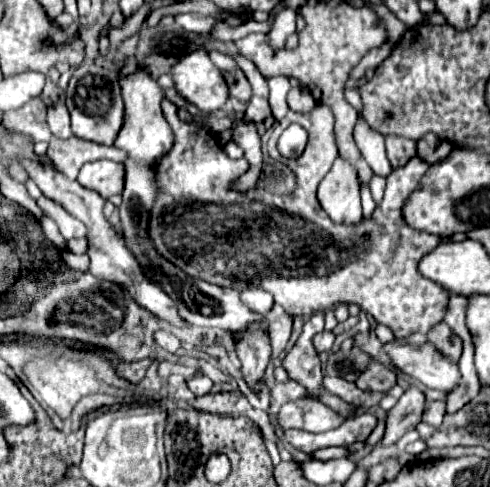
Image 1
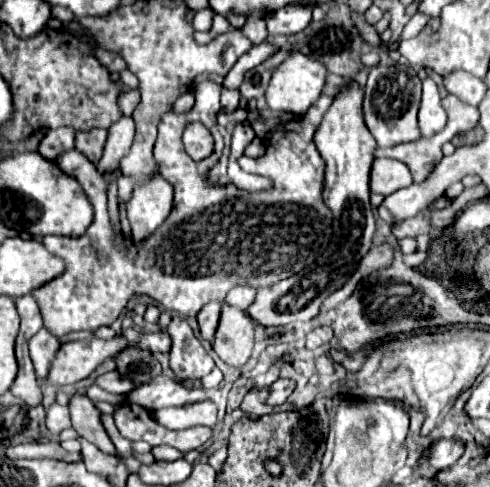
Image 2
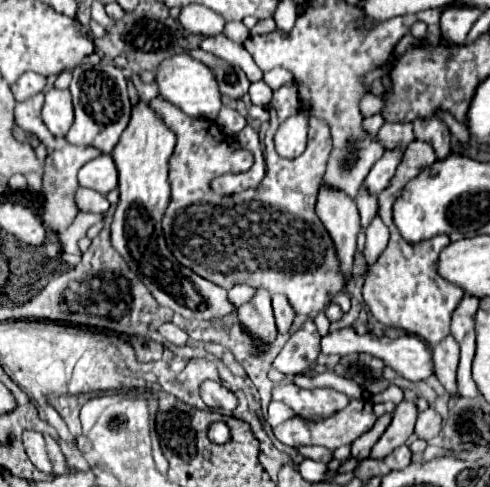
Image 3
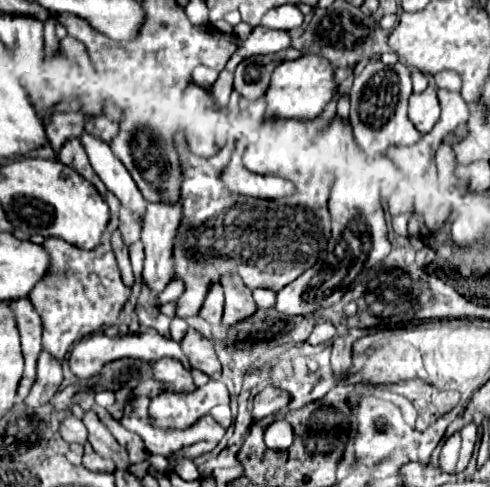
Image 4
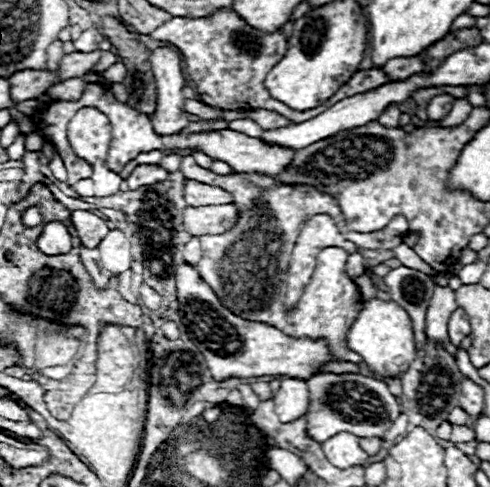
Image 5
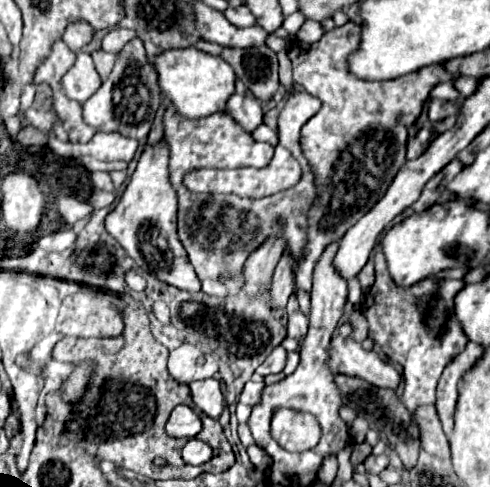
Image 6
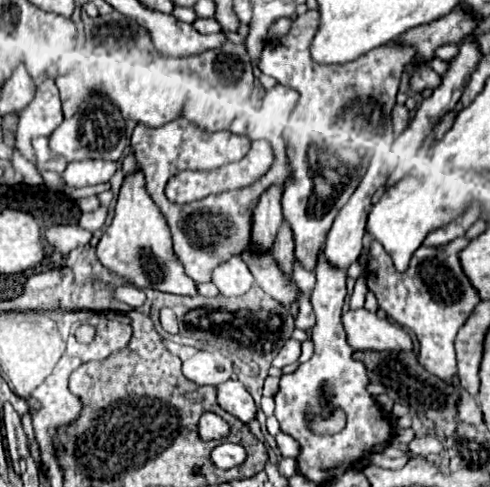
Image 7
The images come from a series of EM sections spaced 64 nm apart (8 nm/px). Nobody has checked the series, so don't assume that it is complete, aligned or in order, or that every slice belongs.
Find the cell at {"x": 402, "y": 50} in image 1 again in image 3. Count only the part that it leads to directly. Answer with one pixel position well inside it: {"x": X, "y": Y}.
{"x": 427, "y": 78}

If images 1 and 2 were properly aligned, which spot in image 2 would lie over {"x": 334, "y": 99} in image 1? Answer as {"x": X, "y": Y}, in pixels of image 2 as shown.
{"x": 155, "y": 99}

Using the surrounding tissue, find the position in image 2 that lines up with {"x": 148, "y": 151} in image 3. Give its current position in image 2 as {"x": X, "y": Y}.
{"x": 341, "y": 151}

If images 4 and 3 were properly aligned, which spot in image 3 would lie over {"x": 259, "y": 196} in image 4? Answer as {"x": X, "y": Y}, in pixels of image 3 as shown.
{"x": 238, "y": 194}

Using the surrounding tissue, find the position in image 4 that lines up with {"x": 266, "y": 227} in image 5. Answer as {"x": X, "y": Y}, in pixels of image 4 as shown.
{"x": 233, "y": 228}

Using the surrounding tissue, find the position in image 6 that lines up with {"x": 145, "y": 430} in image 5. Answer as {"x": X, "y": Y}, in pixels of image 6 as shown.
{"x": 35, "y": 273}

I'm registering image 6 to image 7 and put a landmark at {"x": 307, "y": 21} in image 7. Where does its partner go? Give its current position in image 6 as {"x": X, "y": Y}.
{"x": 341, "y": 33}

